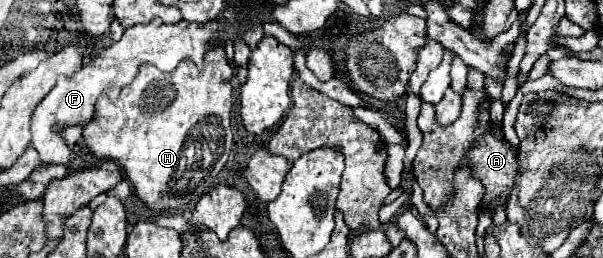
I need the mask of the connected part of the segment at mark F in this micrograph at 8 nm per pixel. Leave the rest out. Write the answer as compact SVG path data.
M153 20L149 24L135 24L127 28L121 36L121 40L113 42L109 48L105 48L99 56L95 56L91 62L83 64L81 70L77 70L71 78L61 76L55 84L55 88L45 96L45 100L35 108L31 116L31 144L37 148L41 160L71 166L71 162L79 156L79 146L69 146L63 138L65 128L69 126L85 126L95 116L95 102L103 90L107 90L111 84L127 84L127 78L123 76L135 76L139 72L139 66L143 62L149 62L157 66L159 70L171 72L177 68L179 60L193 58L195 62L203 60L205 50L221 36L221 22L211 20L209 24L191 24L191 22L177 22L177 24L163 24L161 20Z

